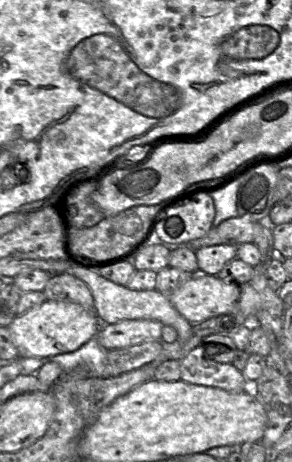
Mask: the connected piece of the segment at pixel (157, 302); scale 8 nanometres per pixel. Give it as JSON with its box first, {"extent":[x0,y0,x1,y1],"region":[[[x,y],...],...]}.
{"extent":[66,266,193,346],"region":[[[73,266],[66,273],[82,280],[90,288],[94,300],[93,310],[101,324],[111,325],[123,320],[155,320],[162,325],[173,327],[177,332],[177,341],[183,346],[192,337],[193,324],[174,308],[168,296],[156,290],[130,290],[99,276],[94,270],[80,266]]]}

